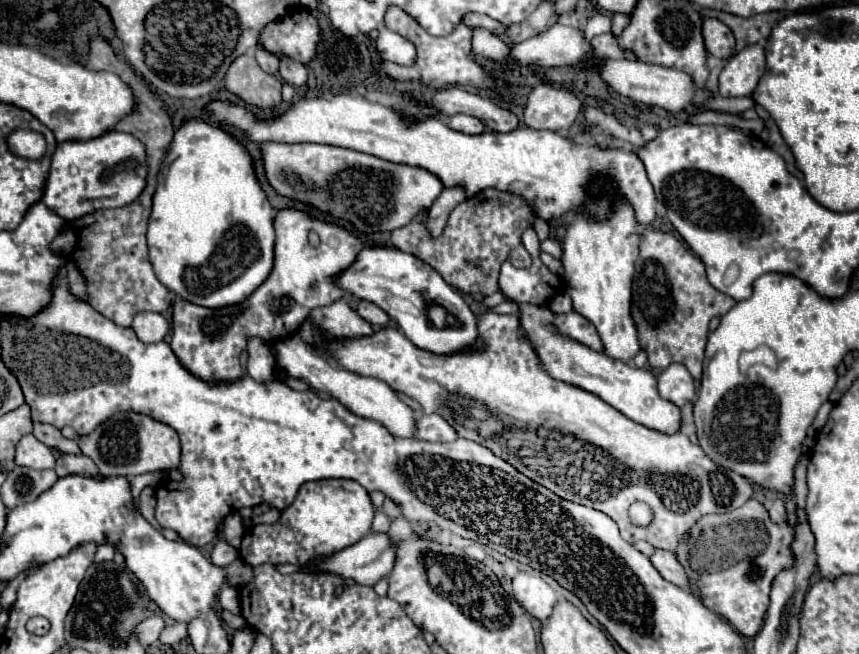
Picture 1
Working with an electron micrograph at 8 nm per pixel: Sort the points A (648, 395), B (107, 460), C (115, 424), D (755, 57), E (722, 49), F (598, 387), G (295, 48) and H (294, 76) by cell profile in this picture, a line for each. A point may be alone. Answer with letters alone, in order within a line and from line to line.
A F
B C
D
E
G
H

